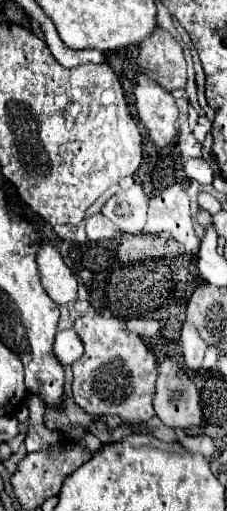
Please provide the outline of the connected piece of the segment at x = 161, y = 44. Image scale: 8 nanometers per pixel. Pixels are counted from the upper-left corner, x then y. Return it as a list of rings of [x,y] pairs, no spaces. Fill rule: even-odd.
[[[160,27],[140,45],[138,65],[168,93],[174,89],[184,89],[186,85],[186,61],[182,47],[170,33],[162,31]]]

